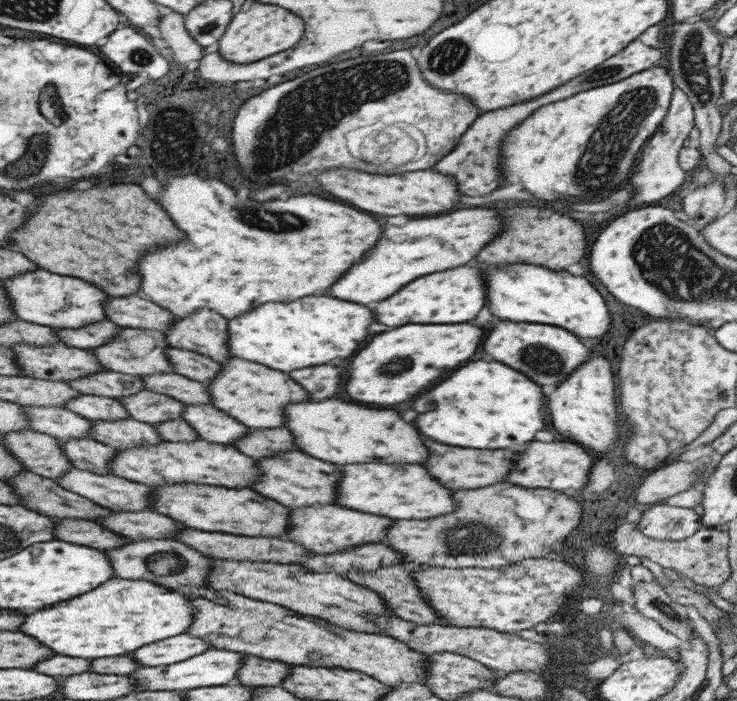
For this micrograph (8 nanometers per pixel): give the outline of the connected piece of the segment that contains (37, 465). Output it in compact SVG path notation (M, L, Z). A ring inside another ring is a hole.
M28 429L2 435L6 449L19 459L29 472L55 480L73 467L62 451L60 441L48 434Z

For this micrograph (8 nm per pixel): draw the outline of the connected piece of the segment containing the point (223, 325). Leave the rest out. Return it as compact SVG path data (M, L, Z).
M200 308L189 316L184 316L183 318L176 316L172 326L168 326L166 330L163 330L163 334L166 336L165 340L171 348L190 350L191 352L207 356L217 363L223 363L223 361L229 359L227 320L226 318L221 318L221 315L214 310Z

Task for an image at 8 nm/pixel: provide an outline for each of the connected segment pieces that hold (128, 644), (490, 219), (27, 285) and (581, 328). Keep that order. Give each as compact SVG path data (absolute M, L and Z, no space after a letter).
M113 577L77 598L29 614L19 630L37 638L55 654L91 660L131 654L152 642L177 636L192 624L193 610L185 594L146 580Z
M471 206L443 216L407 220L407 224L401 228L383 224L377 246L363 258L363 262L349 268L345 276L329 288L329 296L357 304L371 304L395 294L401 286L419 276L463 266L475 258L477 252L501 230L500 214L501 209Z
M36 268L1 280L1 282L10 298L14 316L19 320L52 329L75 329L105 319L104 302L108 295L105 291L80 278L61 276Z
M514 262L503 268L483 270L487 280L487 308L497 318L505 318L511 322L534 322L558 326L581 338L602 338L610 329L611 316L603 304L603 298L583 276L574 276L565 270L549 270L536 264Z

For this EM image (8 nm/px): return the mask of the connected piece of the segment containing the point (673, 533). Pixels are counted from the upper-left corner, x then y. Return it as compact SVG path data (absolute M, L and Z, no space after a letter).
M664 502L651 505L634 525L649 539L683 540L701 528L700 516L689 508L675 508Z

